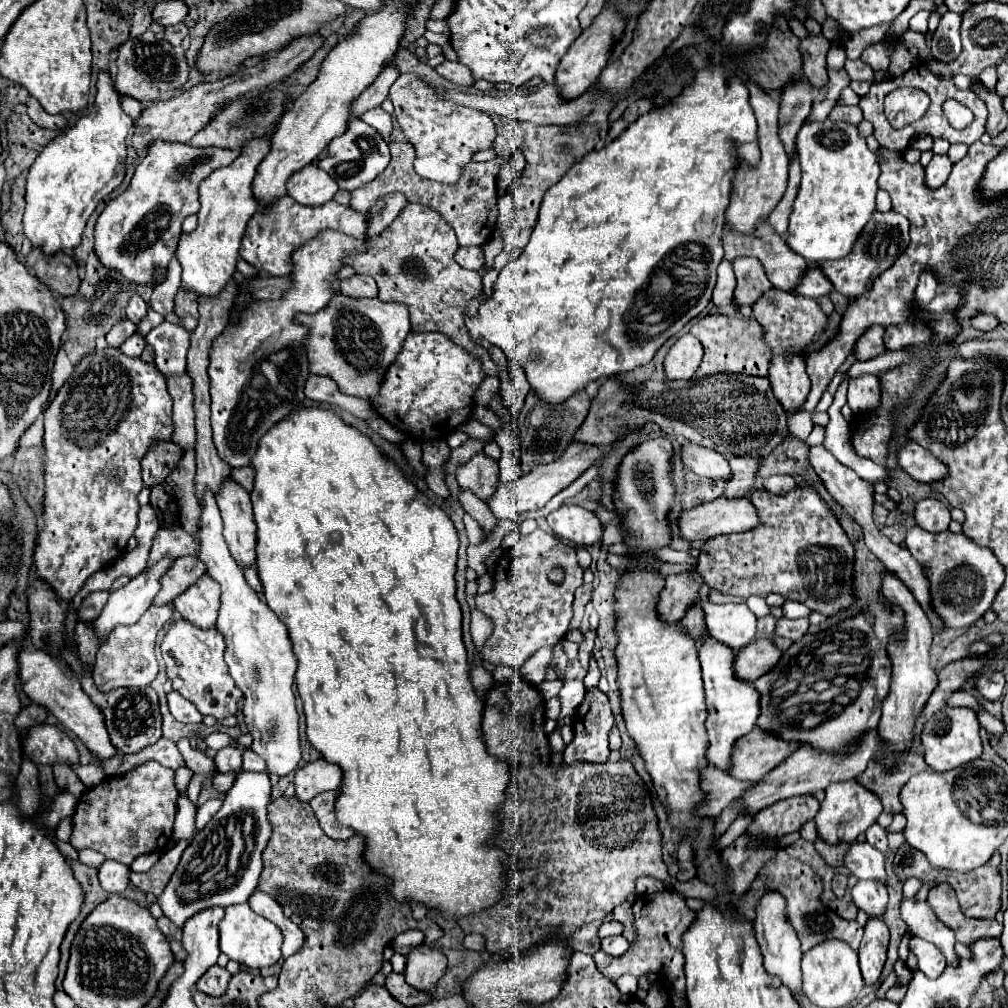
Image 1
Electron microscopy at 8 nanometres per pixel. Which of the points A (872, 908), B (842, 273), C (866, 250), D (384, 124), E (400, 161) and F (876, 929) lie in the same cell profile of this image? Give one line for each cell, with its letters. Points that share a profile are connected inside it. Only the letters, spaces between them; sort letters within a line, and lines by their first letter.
A
B C
D
E
F

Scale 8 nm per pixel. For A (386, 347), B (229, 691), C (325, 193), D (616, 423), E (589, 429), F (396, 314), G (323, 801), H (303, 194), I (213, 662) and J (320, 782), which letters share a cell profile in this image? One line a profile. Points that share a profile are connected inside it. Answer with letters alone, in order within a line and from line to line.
A F
B I
C H
D E
G
J

